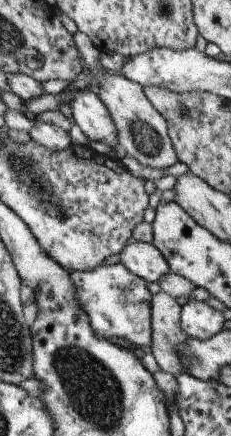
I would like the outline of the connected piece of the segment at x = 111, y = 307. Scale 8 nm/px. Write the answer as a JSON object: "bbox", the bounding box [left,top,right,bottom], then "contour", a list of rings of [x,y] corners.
{"bbox":[70,263,152,346],"contour":[[[121,263],[99,265],[92,271],[73,271],[70,279],[74,286],[76,301],[87,315],[89,324],[97,336],[125,338],[135,346],[150,344],[150,298],[152,294],[146,282],[129,272]]]}

